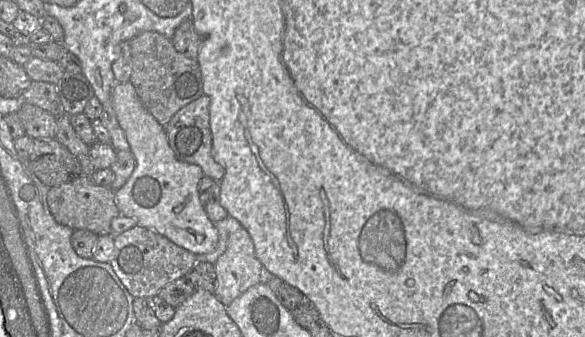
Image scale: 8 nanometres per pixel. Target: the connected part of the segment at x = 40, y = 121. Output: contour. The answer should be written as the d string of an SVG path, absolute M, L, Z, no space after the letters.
M23 103L17 112L26 134L32 138L55 138L57 134L57 116L43 108Z

